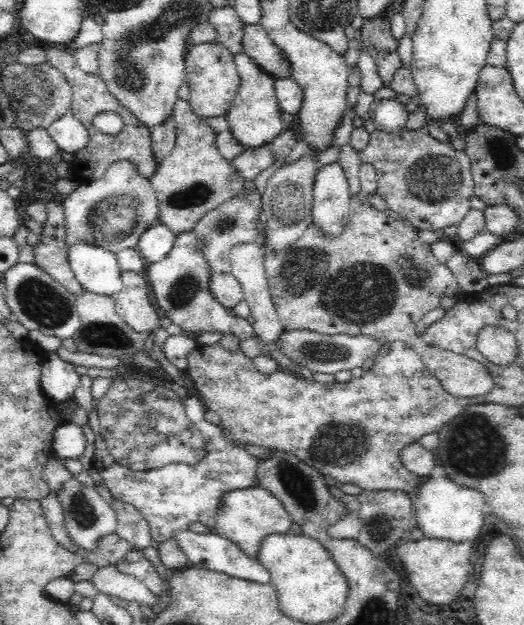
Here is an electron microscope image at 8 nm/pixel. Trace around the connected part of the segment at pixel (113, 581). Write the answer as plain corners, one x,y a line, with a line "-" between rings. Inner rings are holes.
106,564
98,570
91,580
97,586
99,592
126,599
127,601
138,601
141,604
157,605
161,597
165,595
153,595
147,586
141,584
135,577
119,573
115,564

